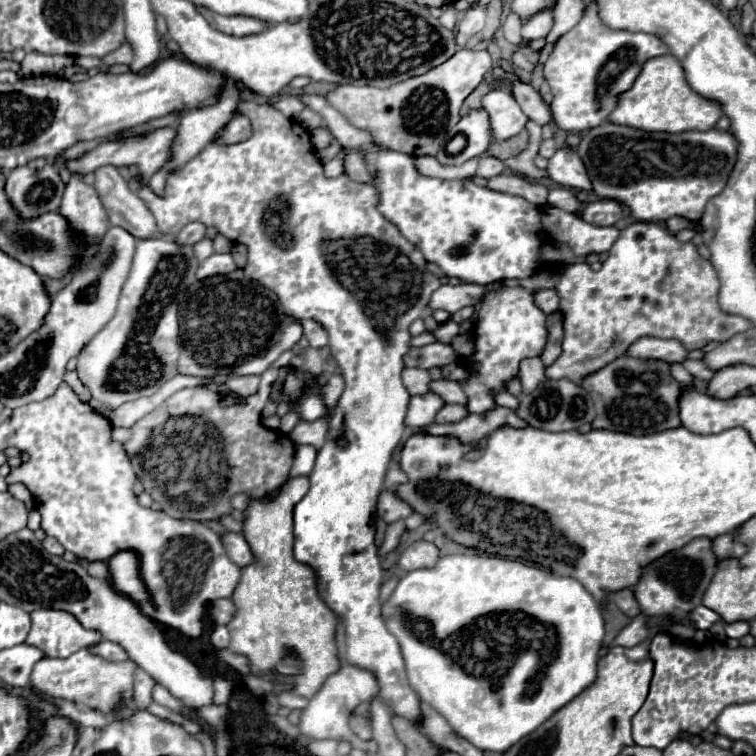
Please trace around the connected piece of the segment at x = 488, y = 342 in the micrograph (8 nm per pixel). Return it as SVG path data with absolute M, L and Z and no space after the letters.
M502 287L498 291L488 293L484 303L478 311L478 323L474 341L476 351L472 357L464 359L462 363L472 369L472 385L462 385L472 393L472 401L468 401L470 413L484 413L496 403L492 401L492 389L504 389L504 383L516 375L518 363L524 357L540 355L546 341L546 315L534 305L532 293L528 293L524 287Z

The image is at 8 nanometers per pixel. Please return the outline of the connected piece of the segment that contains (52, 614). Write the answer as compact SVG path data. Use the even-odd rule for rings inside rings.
M38 609L32 611L30 617L32 629L26 643L38 647L46 657L70 657L78 649L102 641L98 631L84 629L68 611Z

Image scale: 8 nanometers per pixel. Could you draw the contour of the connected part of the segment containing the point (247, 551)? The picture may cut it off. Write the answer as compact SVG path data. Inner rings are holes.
M228 533L222 537L224 547L228 549L228 557L238 565L238 567L248 567L254 563L254 553L240 533Z

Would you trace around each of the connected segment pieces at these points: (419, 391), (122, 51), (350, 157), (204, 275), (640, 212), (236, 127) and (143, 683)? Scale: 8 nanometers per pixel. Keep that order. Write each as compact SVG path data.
M404 369L404 385L408 385L408 389L412 389L412 395L424 395L430 391L430 371L426 369Z
M122 43L116 51L108 53L102 61L104 61L106 65L118 65L118 63L130 65L130 63L132 63L132 47L130 47L128 43Z
M342 149L344 155L344 173L358 183L372 183L372 173L366 167L364 153L358 149Z
M230 253L210 255L208 259L204 259L198 265L196 279L202 281L202 279L208 279L208 277L216 277L216 275L228 275L228 273L232 273L236 269L238 269L238 265L236 265L236 261L234 261L234 257Z
M606 121L584 133L578 155L584 161L598 197L618 199L630 207L636 221L664 223L670 217L700 221L706 203L720 195L738 159L732 131L644 133Z
M238 115L238 117L234 117L234 119L226 125L226 129L224 129L222 137L218 139L218 143L242 141L244 137L248 137L248 133L250 133L250 123L248 123L248 119L246 119L244 115Z
M136 667L134 673L134 703L138 709L144 709L150 701L152 701L152 687L154 687L154 679L144 673L144 669Z

